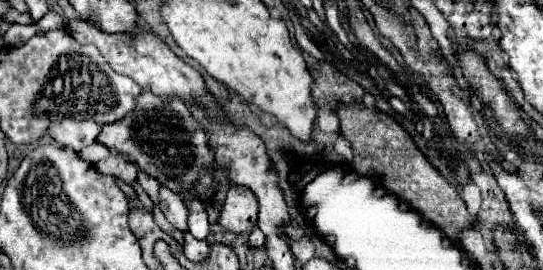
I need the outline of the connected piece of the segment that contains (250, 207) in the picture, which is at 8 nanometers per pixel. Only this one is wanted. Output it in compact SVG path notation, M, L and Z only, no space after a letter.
M232 187L222 205L218 225L228 233L246 233L254 229L258 219L258 201L250 189Z

